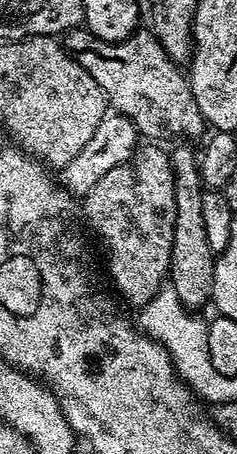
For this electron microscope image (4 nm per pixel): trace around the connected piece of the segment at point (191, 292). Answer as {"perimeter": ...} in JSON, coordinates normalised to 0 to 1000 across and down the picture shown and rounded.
{"perimeter":[[[755,315],[743,328],[717,330],[730,368],[730,430],[747,436],[747,491],[730,500],[730,553],[722,588],[709,601],[713,623],[734,632],[764,667],[810,685],[852,683],[852,674],[890,663],[899,606],[911,604],[916,562],[882,544],[865,518],[848,438],[865,423],[857,390],[840,381],[844,339],[802,328],[802,317]]]}

